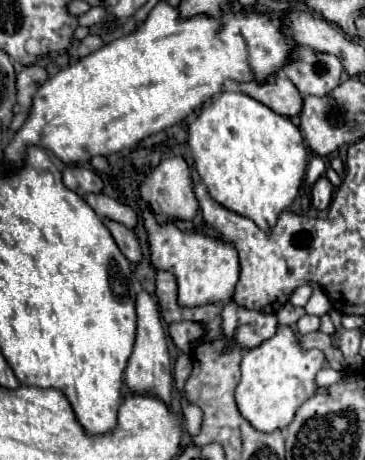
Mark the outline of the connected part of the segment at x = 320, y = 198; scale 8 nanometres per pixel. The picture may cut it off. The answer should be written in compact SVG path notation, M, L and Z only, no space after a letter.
M321 176L311 190L311 206L317 210L325 210L331 204L331 196L333 196L333 184Z

